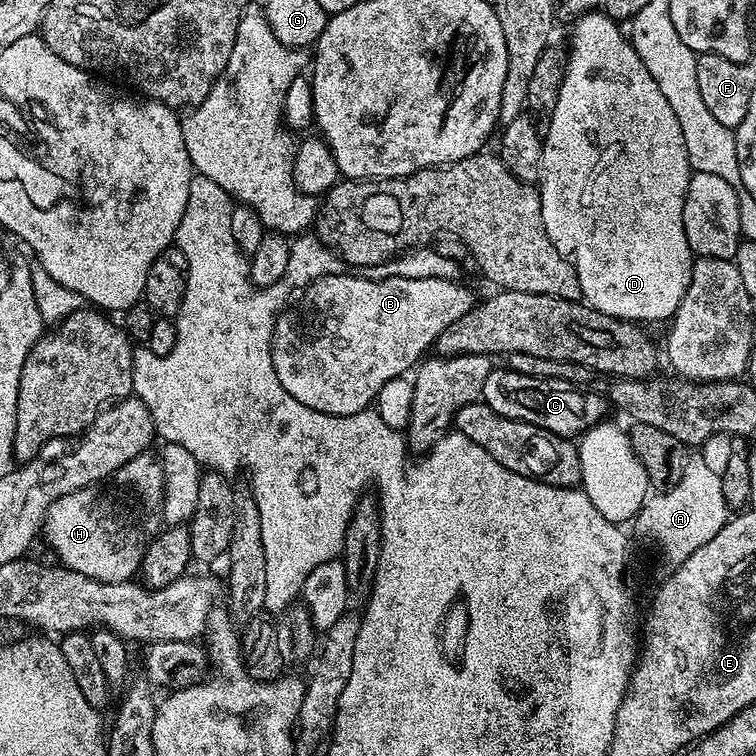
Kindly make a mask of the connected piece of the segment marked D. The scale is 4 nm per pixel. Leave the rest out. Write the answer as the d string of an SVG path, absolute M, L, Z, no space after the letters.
M603 11L587 12L571 25L572 49L566 52L564 65L564 81L558 94L558 102L552 115L547 117L548 132L542 136L542 154L540 155L540 179L538 191L542 202L542 222L546 222L546 234L550 234L550 242L554 242L554 250L562 254L570 266L574 266L574 274L578 274L578 286L583 303L590 308L598 309L607 316L617 316L619 320L645 322L644 320L671 321L678 310L682 298L686 294L686 286L690 286L692 261L696 256L709 256L732 260L742 243L740 231L740 207L736 188L726 182L726 178L718 178L718 174L702 174L693 172L690 158L686 154L686 138L682 138L682 126L678 126L678 114L670 110L670 102L658 90L658 82L650 78L650 70L638 58L631 39L620 33L621 25Z

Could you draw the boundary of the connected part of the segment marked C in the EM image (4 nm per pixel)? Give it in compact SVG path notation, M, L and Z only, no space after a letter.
M496 366L486 378L482 400L490 406L490 410L502 414L502 418L530 422L559 436L580 438L603 421L608 416L607 412L610 412L609 401L599 391L584 391L588 390L565 380L530 378L530 374L518 374L513 368Z

